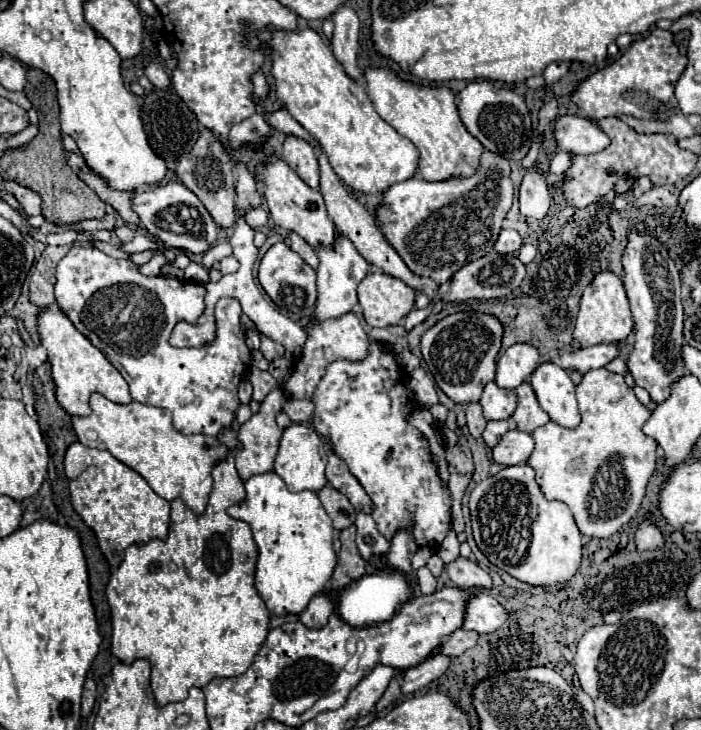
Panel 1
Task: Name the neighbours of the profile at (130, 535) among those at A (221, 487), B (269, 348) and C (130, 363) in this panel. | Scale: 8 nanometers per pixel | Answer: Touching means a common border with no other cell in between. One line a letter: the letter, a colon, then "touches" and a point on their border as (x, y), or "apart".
A: touches (148, 541)
B: apart
C: apart

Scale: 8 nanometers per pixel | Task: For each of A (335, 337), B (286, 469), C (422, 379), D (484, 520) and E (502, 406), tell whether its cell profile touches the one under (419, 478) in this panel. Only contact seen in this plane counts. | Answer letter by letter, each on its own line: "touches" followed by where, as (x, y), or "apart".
A: touches (334, 361)
B: touches (317, 432)
C: touches (411, 390)
D: apart
E: apart

